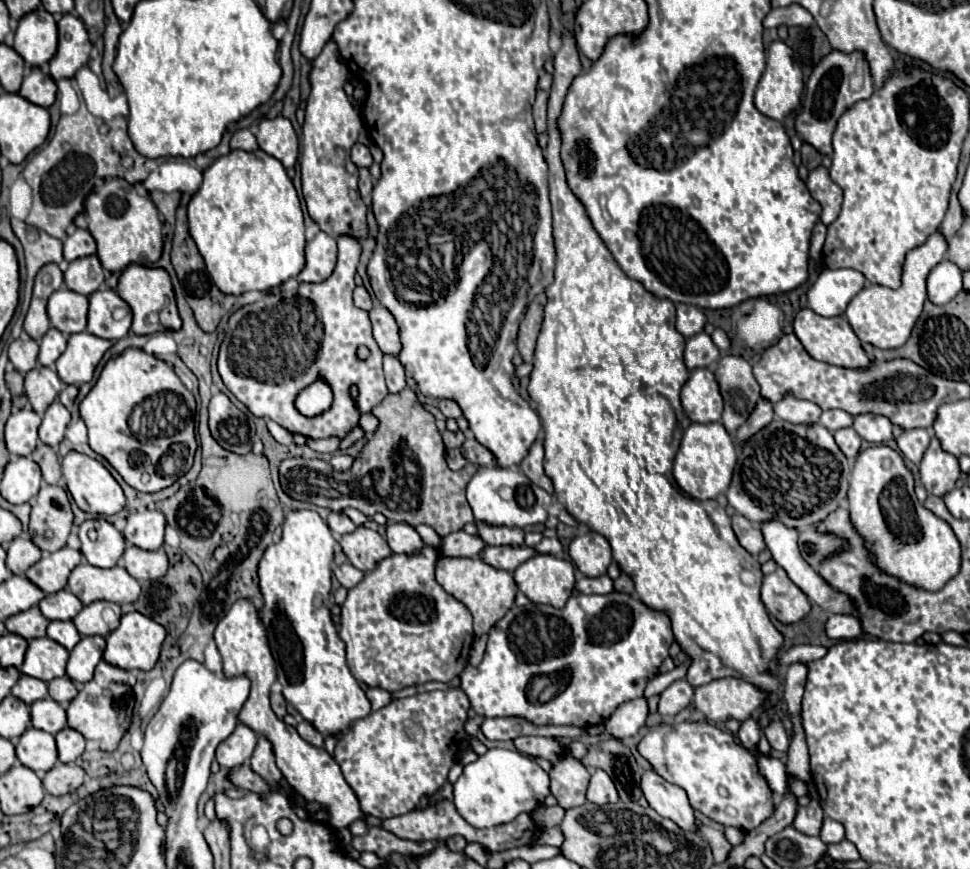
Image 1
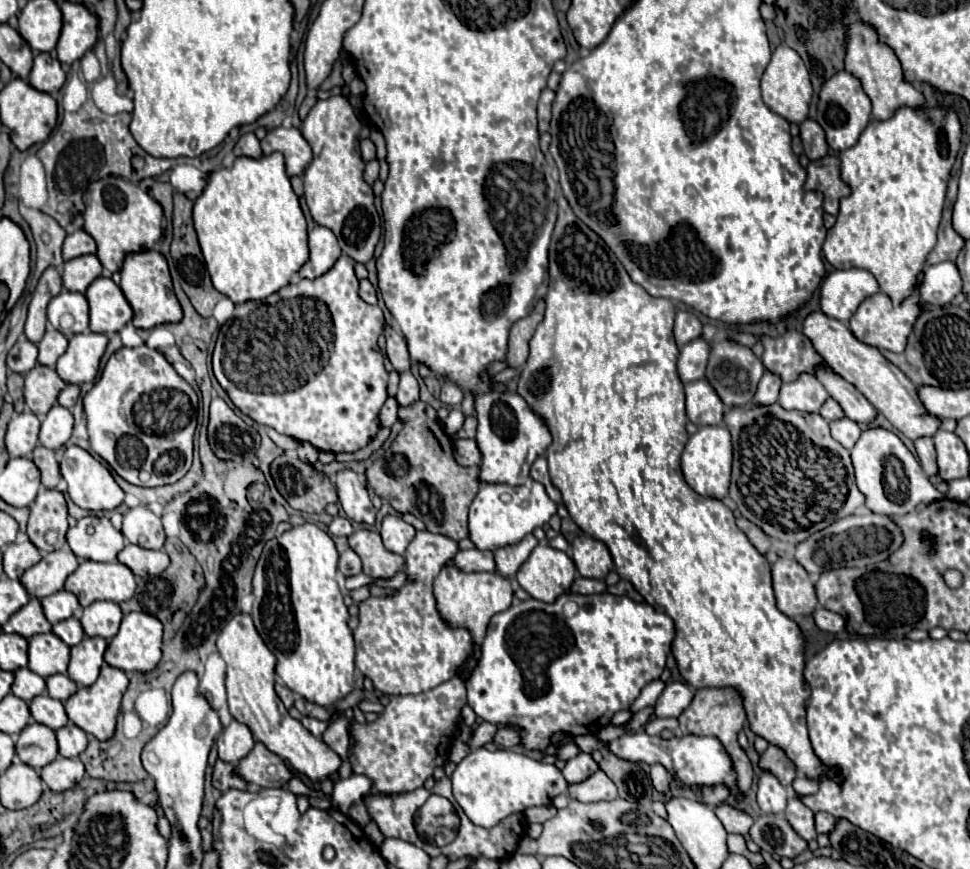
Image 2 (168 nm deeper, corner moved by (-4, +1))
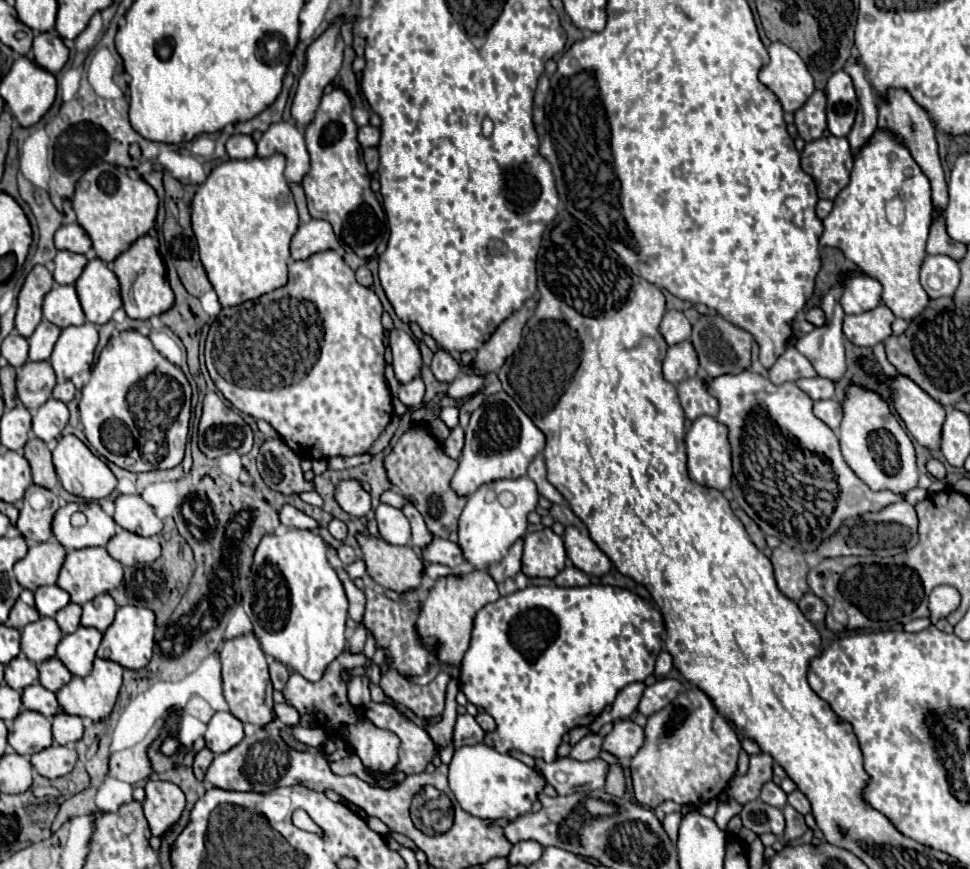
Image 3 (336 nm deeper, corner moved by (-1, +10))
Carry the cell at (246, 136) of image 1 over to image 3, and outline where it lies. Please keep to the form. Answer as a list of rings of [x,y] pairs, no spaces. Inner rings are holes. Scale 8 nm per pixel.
[[[234,134],[226,142],[226,152],[234,160],[246,160],[246,158],[256,156],[256,144],[246,134]]]

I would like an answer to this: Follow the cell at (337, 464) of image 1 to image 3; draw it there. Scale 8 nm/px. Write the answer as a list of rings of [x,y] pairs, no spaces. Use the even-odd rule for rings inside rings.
[[[342,480],[336,488],[336,500],[352,516],[366,516],[370,512],[370,494],[356,480]]]

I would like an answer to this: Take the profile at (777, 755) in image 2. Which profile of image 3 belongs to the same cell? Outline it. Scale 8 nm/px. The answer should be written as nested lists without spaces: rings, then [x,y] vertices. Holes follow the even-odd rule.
[[[768,754],[750,756],[750,768],[744,776],[734,776],[728,784],[728,796],[736,802],[746,804],[760,796],[760,790],[766,782],[772,780],[772,758]]]

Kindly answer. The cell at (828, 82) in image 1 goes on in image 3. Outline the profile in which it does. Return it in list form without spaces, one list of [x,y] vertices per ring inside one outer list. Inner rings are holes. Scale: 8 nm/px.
[[[838,70],[830,76],[826,86],[828,96],[828,130],[834,136],[848,136],[854,116],[856,116],[856,92],[850,76],[844,70]]]

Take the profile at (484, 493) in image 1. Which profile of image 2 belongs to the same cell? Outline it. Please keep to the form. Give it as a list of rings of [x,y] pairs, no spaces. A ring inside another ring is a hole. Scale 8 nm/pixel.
[[[529,479],[523,485],[511,487],[503,483],[481,483],[469,507],[469,537],[477,549],[497,549],[519,543],[535,527],[543,527],[557,513],[557,503],[549,499],[539,481]]]

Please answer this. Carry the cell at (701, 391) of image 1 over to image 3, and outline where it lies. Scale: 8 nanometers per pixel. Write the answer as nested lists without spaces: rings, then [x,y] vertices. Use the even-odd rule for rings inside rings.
[[[700,376],[688,378],[678,384],[678,396],[688,420],[696,420],[704,414],[716,416],[718,414],[718,400],[708,394],[704,380]]]

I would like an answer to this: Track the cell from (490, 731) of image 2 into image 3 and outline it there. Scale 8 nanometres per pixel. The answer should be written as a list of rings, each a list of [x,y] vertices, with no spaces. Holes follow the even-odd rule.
[[[462,714],[462,716],[456,718],[454,738],[452,738],[454,750],[458,750],[458,748],[462,748],[462,746],[480,744],[482,740],[484,740],[484,730],[478,726],[478,722],[474,720],[474,716]]]

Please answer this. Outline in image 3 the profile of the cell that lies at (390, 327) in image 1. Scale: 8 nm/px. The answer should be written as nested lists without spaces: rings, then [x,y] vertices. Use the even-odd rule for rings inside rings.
[[[394,328],[390,332],[390,348],[392,348],[392,366],[394,366],[394,376],[398,384],[408,384],[414,380],[414,376],[420,374],[422,368],[422,354],[418,344],[412,340],[410,334],[404,330]]]

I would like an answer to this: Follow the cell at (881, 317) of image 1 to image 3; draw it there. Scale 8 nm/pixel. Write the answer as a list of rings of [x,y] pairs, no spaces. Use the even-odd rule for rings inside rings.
[[[880,304],[878,308],[874,308],[870,312],[846,316],[842,330],[844,330],[844,336],[854,346],[872,348],[892,334],[892,330],[890,330],[892,320],[894,320],[894,314],[884,304]]]

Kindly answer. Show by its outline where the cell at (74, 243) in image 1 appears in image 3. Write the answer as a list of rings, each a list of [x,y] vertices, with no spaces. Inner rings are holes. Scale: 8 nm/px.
[[[68,224],[68,226],[60,226],[56,230],[54,246],[58,250],[70,250],[76,254],[86,254],[92,248],[92,242],[90,242],[90,236],[84,232],[82,226]]]

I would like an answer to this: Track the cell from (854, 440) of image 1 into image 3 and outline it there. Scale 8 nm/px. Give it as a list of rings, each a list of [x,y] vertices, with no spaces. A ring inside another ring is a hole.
[[[816,400],[814,402],[814,414],[824,424],[828,424],[834,432],[838,430],[838,426],[842,422],[842,408],[840,408],[840,402],[836,402],[836,400]]]

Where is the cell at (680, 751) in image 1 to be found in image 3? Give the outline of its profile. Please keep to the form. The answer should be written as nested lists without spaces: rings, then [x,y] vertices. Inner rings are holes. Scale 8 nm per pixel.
[[[616,720],[612,732],[604,738],[602,748],[614,754],[618,760],[628,762],[644,742],[644,730],[632,720]]]

